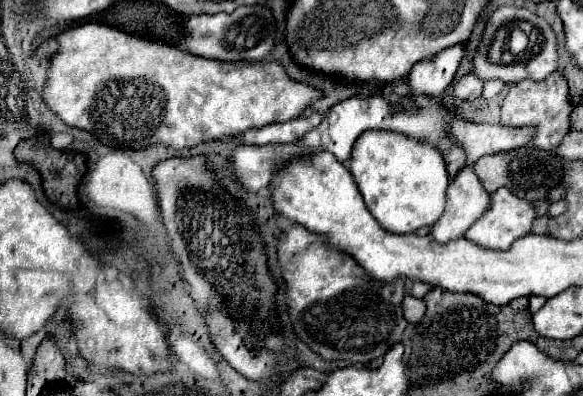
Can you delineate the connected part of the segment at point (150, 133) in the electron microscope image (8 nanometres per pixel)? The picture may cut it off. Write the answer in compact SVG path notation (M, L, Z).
M99 22L81 24L57 36L57 52L51 56L45 82L45 104L49 104L49 110L53 110L67 126L81 128L103 144L121 150L141 150L155 144L181 150L207 140L229 138L249 128L263 128L273 122L297 118L311 100L319 96L321 94L315 88L291 80L275 60L207 60L183 52L177 46L149 42L147 38L137 38L135 34L125 34L123 30Z

